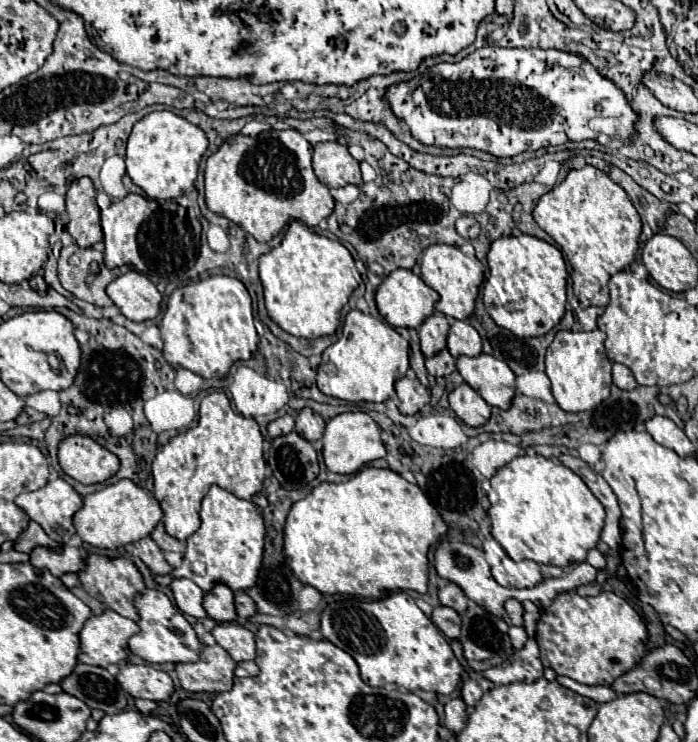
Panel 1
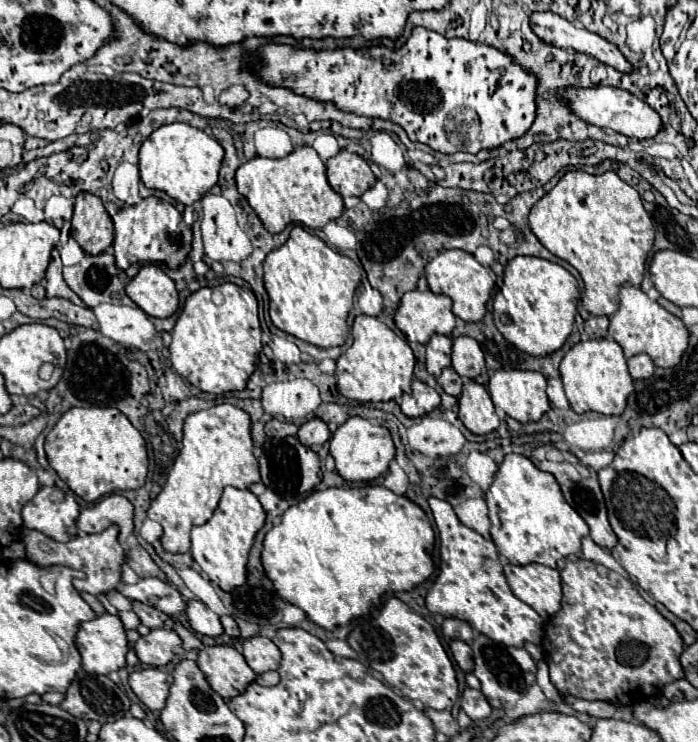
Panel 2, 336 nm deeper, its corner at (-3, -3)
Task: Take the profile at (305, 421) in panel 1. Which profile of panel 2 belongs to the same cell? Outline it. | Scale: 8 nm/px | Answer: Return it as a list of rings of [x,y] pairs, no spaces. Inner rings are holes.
[[[313,417],[309,419],[307,423],[303,423],[299,427],[299,433],[297,433],[299,441],[307,447],[321,447],[329,437],[331,437],[331,431],[327,429],[327,423],[321,421],[319,417]]]

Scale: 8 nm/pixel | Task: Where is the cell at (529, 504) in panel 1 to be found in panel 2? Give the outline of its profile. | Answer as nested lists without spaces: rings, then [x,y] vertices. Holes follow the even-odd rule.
[[[505,455],[495,481],[485,493],[491,519],[491,537],[497,551],[513,565],[541,563],[555,567],[555,561],[581,553],[581,539],[589,535],[589,525],[565,501],[557,479],[533,465],[523,455]]]

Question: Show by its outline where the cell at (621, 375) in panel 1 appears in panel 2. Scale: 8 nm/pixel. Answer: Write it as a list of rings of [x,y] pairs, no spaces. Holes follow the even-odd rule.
[[[643,353],[631,357],[627,363],[629,363],[629,375],[631,375],[633,379],[647,379],[647,377],[651,377],[653,371],[655,371],[653,361],[651,361],[647,355],[643,355]]]

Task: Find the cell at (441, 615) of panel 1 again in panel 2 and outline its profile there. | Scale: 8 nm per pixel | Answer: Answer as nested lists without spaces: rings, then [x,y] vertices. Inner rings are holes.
[[[453,639],[449,647],[451,647],[451,653],[453,653],[457,665],[459,665],[463,671],[473,671],[473,657],[471,657],[469,645],[467,645],[465,641],[461,641],[461,639]]]

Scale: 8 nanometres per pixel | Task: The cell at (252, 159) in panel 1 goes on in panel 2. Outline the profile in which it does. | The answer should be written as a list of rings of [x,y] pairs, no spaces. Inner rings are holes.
[[[309,145],[293,149],[281,159],[253,157],[235,173],[239,193],[249,201],[269,233],[281,233],[289,223],[301,223],[309,229],[323,229],[329,221],[343,215],[343,199],[331,189],[325,177],[325,165]]]

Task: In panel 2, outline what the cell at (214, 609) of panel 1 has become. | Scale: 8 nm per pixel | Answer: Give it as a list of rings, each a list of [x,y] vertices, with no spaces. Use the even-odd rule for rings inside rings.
[[[189,601],[187,609],[185,609],[187,617],[189,617],[189,625],[195,633],[201,635],[209,635],[209,637],[217,637],[223,633],[223,625],[219,621],[219,615],[213,613],[207,605],[203,605],[201,601]]]

